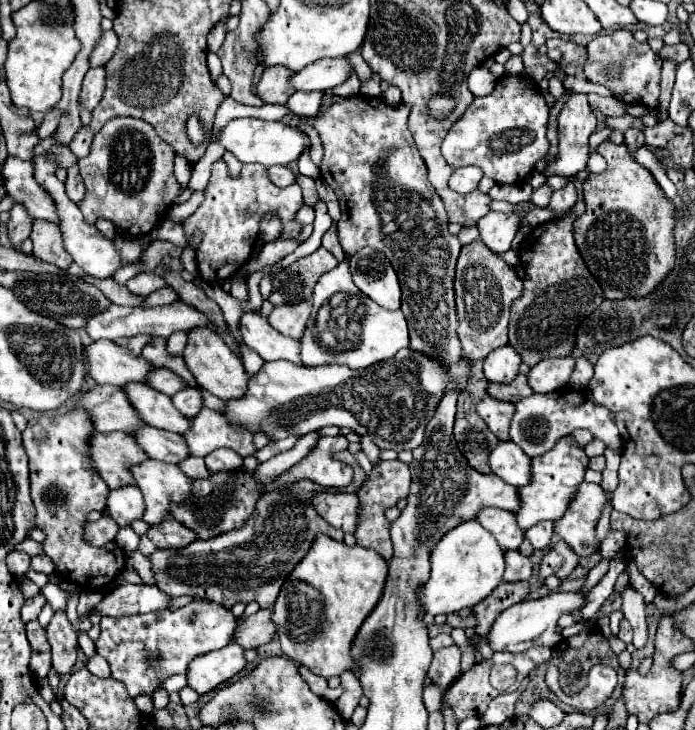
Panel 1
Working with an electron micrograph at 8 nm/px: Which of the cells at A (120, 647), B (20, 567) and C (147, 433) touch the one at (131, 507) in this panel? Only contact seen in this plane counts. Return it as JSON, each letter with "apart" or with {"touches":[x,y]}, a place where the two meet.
{"A":"apart","B":"apart","C":"apart"}

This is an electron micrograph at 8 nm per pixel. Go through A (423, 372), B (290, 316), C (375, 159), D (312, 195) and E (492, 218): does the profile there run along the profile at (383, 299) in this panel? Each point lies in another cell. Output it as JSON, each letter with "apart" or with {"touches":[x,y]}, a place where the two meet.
{"A":"apart","B":"apart","C":{"touches":[391,266]},"D":"apart","E":"apart"}

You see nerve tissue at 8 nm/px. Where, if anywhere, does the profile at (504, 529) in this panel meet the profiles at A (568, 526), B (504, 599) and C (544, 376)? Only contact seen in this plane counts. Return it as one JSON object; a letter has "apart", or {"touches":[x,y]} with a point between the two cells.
{"A":"apart","B":"apart","C":"apart"}

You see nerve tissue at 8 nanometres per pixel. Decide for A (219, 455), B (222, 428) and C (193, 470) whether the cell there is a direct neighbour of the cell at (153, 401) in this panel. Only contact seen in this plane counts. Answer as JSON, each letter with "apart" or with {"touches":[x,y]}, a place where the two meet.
{"A":"apart","B":{"touches":[189,429]},"C":"apart"}

